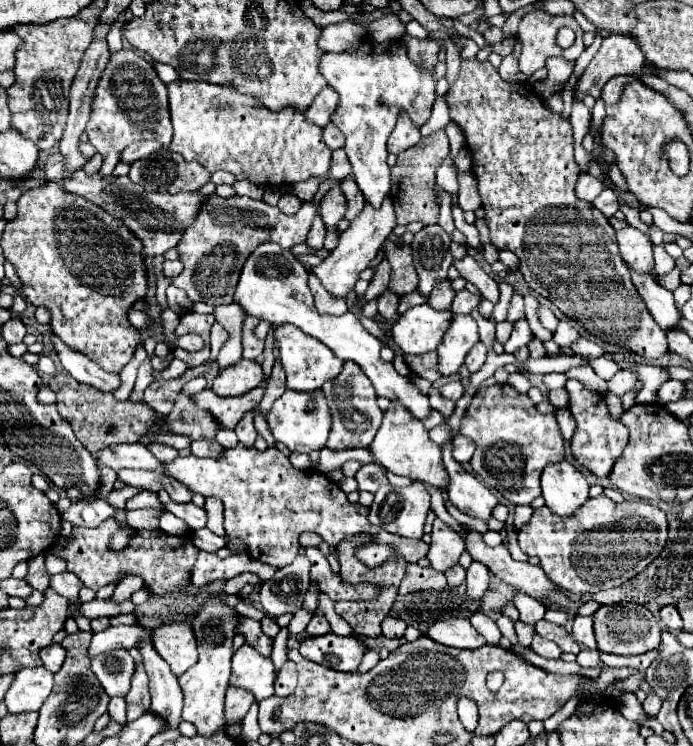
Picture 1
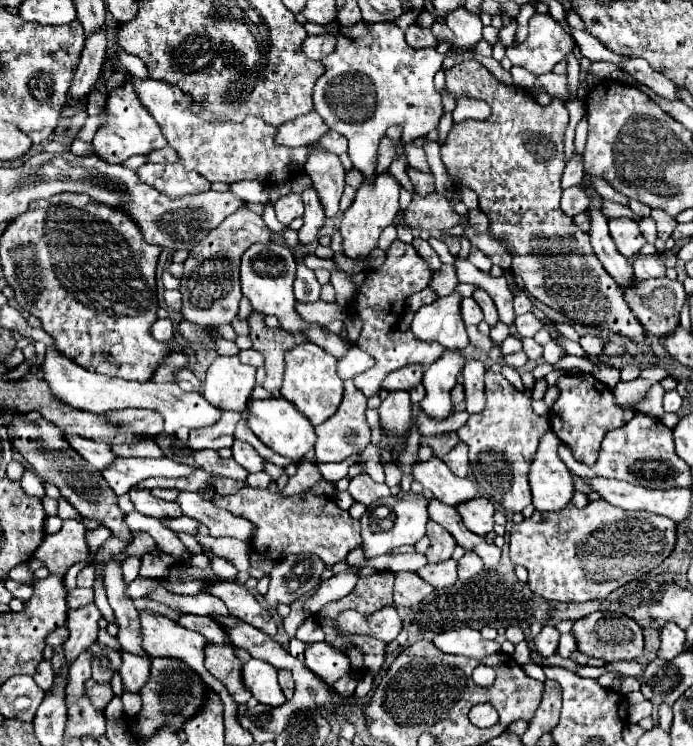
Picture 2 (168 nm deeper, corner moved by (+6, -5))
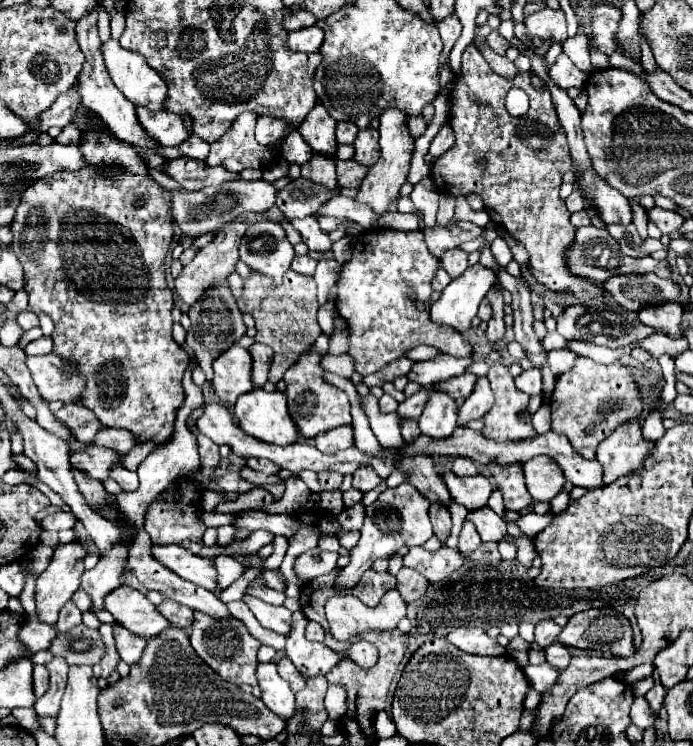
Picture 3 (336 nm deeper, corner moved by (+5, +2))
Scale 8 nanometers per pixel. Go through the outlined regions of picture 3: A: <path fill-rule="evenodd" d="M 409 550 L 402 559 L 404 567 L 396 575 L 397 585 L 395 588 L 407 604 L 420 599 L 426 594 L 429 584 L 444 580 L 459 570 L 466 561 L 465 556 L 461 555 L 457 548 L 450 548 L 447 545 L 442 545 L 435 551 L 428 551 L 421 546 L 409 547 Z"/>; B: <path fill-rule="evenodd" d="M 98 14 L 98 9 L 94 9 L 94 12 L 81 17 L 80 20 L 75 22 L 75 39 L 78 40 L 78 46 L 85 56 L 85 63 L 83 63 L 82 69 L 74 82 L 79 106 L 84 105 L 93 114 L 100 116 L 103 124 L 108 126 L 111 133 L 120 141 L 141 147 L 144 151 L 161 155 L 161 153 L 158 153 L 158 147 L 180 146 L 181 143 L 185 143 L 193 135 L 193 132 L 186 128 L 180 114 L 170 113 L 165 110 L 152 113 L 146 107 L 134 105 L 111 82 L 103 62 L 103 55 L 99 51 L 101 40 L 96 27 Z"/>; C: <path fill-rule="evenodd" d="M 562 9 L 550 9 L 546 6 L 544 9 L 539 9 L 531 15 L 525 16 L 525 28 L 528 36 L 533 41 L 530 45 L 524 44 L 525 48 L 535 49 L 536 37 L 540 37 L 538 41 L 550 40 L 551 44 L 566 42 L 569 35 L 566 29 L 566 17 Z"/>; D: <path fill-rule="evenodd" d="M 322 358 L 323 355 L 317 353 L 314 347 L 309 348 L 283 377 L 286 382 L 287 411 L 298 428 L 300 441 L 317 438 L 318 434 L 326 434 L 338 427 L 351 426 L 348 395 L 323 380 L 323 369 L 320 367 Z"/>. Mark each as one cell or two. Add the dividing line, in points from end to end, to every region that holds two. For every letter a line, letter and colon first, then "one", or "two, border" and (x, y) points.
A: two, border (404, 567), (414, 568), (429, 583)
B: two, border (137, 106), (135, 112), (138, 122), (161, 145)
C: one
D: one

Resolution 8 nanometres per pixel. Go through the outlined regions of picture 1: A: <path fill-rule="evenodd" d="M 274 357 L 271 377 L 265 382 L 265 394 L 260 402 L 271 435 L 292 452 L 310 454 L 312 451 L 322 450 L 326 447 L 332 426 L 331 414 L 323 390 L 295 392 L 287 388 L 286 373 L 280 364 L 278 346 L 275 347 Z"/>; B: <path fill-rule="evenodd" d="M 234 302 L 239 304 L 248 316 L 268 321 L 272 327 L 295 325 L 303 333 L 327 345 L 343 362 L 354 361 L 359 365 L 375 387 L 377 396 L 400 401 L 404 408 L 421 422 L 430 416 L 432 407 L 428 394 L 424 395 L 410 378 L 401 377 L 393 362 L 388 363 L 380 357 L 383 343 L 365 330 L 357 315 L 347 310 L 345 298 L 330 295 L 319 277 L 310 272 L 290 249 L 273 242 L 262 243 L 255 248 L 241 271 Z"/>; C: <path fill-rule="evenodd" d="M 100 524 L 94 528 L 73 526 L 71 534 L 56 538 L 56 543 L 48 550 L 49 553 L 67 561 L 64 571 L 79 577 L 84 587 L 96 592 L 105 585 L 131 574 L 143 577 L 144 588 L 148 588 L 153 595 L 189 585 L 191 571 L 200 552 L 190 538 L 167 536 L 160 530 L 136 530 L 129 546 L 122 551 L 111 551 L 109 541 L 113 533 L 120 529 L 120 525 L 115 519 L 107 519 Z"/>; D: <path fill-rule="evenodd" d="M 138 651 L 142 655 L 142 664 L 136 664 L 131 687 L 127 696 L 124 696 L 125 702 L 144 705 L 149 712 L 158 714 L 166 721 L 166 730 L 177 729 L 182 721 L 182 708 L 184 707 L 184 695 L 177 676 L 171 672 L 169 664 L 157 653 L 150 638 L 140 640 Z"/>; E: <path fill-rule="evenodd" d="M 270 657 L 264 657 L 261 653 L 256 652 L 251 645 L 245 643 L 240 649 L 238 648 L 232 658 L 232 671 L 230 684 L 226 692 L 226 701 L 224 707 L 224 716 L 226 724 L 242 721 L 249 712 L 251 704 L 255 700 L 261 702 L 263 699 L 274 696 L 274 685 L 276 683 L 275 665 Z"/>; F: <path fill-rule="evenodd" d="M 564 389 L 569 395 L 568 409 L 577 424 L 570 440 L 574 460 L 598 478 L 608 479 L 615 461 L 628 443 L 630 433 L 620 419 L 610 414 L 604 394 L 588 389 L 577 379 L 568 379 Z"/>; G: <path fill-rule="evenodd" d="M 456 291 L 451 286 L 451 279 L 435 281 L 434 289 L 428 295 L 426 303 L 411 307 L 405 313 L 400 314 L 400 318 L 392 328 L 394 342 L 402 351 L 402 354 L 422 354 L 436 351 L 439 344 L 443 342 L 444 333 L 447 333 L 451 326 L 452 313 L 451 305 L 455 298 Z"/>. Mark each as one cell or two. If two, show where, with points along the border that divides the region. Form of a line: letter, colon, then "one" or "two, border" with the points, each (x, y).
A: two, border (287, 388), (275, 401), (265, 415)
B: two, border (310, 272), (307, 285), (314, 308), (320, 313), (331, 315), (347, 311)
C: one
D: two, border (142, 664), (143, 670), (147, 675), (150, 696), (148, 708)
E: two, border (230, 684), (244, 688), (256, 699)
F: one
G: two, border (426, 303), (439, 310), (449, 309)

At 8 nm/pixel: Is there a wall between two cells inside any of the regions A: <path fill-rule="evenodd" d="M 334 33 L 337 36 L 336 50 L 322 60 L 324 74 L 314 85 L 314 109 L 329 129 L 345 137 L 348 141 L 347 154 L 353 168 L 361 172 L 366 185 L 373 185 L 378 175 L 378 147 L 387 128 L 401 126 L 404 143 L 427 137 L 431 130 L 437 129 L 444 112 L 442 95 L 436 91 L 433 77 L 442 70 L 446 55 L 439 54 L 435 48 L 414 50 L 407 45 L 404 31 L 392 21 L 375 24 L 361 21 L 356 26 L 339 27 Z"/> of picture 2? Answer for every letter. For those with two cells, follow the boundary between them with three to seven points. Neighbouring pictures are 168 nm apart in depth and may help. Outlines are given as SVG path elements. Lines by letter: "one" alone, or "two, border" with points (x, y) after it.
A: one

